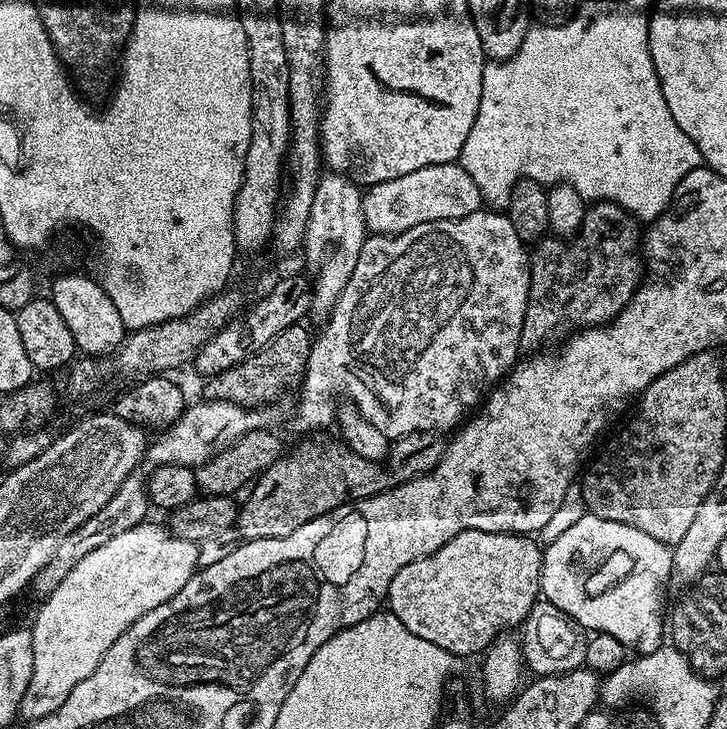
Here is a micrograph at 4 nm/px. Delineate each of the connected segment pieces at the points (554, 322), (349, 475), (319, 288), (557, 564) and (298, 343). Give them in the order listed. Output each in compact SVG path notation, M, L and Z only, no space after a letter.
M609 200L593 203L585 211L584 221L575 236L568 239L545 238L539 241L530 252L530 290L526 302L526 318L522 322L520 335L521 349L532 354L551 345L548 343L559 332L568 334L581 328L595 328L616 319L621 310L632 301L632 295L642 283L642 260L638 255L641 248L642 228L636 217Z
M415 432L399 437L391 445L386 459L386 467L383 463L376 463L359 457L348 447L345 447L339 439L335 440L304 440L297 448L289 447L273 464L260 476L256 477L251 485L248 497L244 504L239 505L236 513L236 528L244 540L257 540L258 538L282 538L292 531L298 530L298 526L306 526L314 518L326 514L343 504L350 504L353 500L365 500L387 488L394 488L398 484L404 484L415 476L426 474L442 458L446 440L439 432Z
M323 173L315 188L310 217L307 219L307 228L304 231L302 253L304 252L306 264L312 271L309 313L313 317L318 317L318 320L325 319L332 312L358 264L358 256L368 236L361 210L362 200L361 187L343 173Z
M586 514L570 526L570 530L565 530L558 538L554 538L552 544L543 549L544 561L542 562L542 578L540 579L540 590L543 599L550 601L558 610L566 613L571 620L575 620L581 628L589 633L605 632L614 634L618 642L622 642L624 647L633 653L645 656L654 654L654 650L665 647L666 644L666 608L664 612L664 587L667 586L668 580L673 579L672 575L672 548L669 545L658 542L658 538L650 538L643 530L634 530L634 526L626 526L626 522L610 522L610 518L598 518L591 514Z
M299 323L282 330L262 350L258 350L250 358L238 362L238 366L230 366L230 370L222 370L222 374L207 377L203 381L205 383L204 393L202 393L203 399L229 400L235 404L242 405L243 408L258 408L271 405L271 400L278 399L291 384L292 387L299 385L304 369L308 366L308 355L312 349L313 337L311 335L308 336L308 332L304 327L303 323Z

